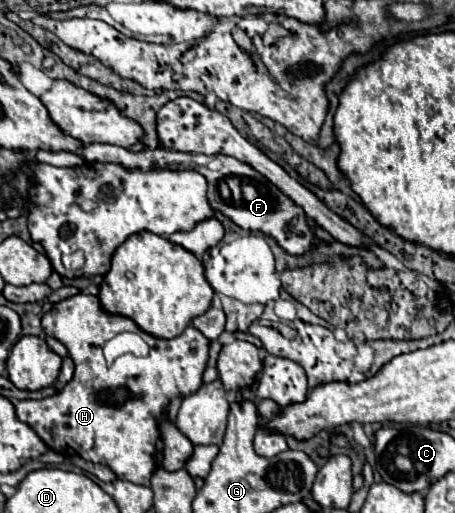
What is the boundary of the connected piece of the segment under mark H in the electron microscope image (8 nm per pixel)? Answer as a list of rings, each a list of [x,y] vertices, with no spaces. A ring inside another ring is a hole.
[[[76,294],[72,298],[66,298],[58,304],[52,306],[48,314],[42,318],[42,328],[48,336],[60,340],[66,348],[70,358],[74,360],[74,378],[54,396],[42,398],[42,400],[18,400],[16,406],[16,416],[24,424],[28,424],[42,440],[44,444],[58,452],[58,454],[78,454],[84,460],[98,462],[108,466],[120,480],[128,480],[134,484],[144,484],[150,486],[150,476],[156,470],[156,440],[160,438],[160,418],[166,406],[170,404],[172,398],[180,396],[186,398],[194,394],[202,386],[202,376],[206,370],[208,362],[208,346],[210,340],[196,328],[188,326],[180,336],[172,340],[162,340],[154,338],[146,332],[142,332],[130,318],[124,316],[114,316],[106,314],[100,308],[98,296],[86,296],[86,294]],[[120,332],[136,332],[144,338],[144,342],[150,346],[150,354],[146,358],[140,356],[122,356],[116,358],[112,366],[106,366],[104,356],[102,356],[102,346],[108,342],[108,338],[114,338]],[[116,388],[126,388],[132,396],[124,400],[122,406],[110,406],[106,404],[106,396],[114,392]]]

